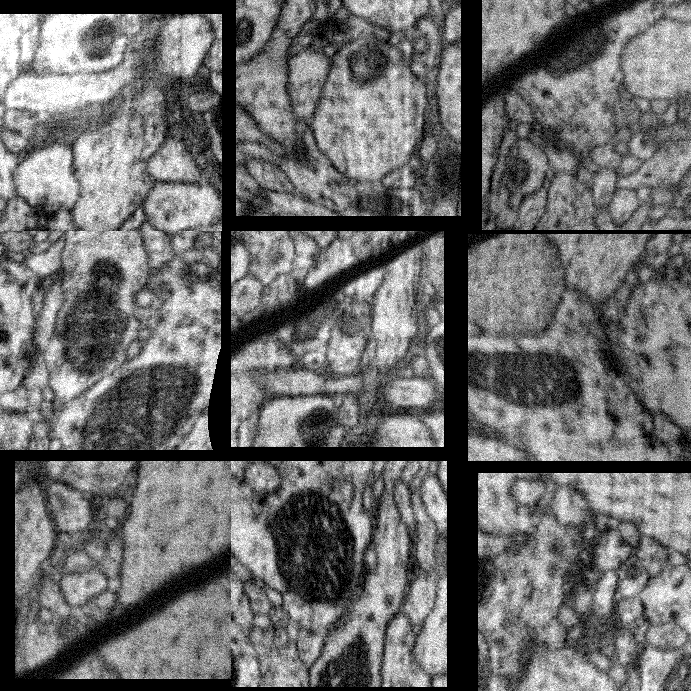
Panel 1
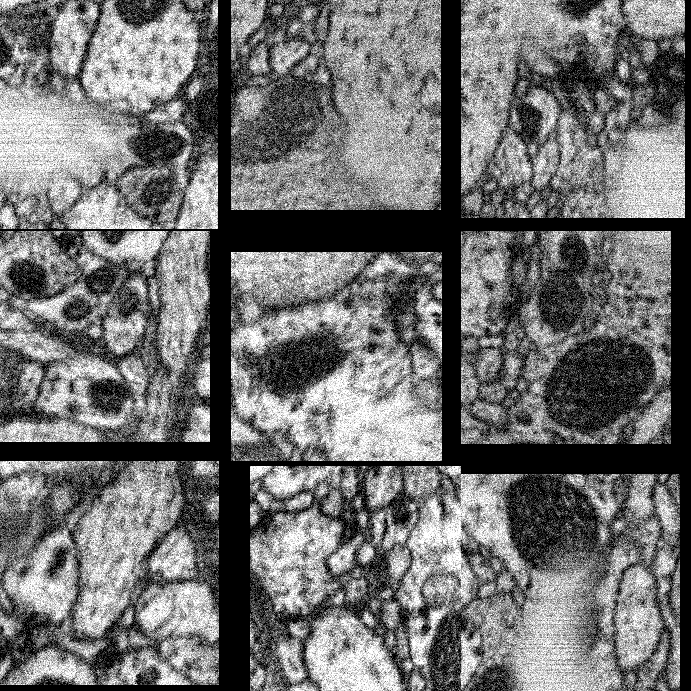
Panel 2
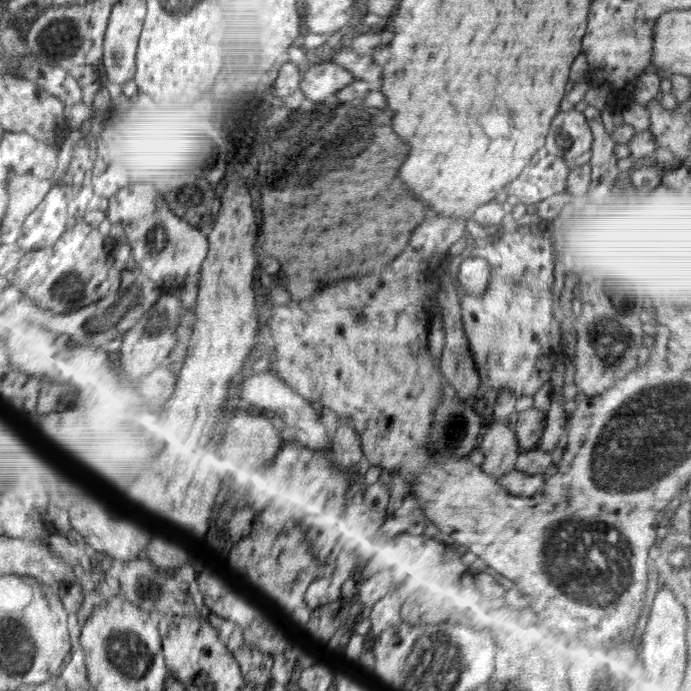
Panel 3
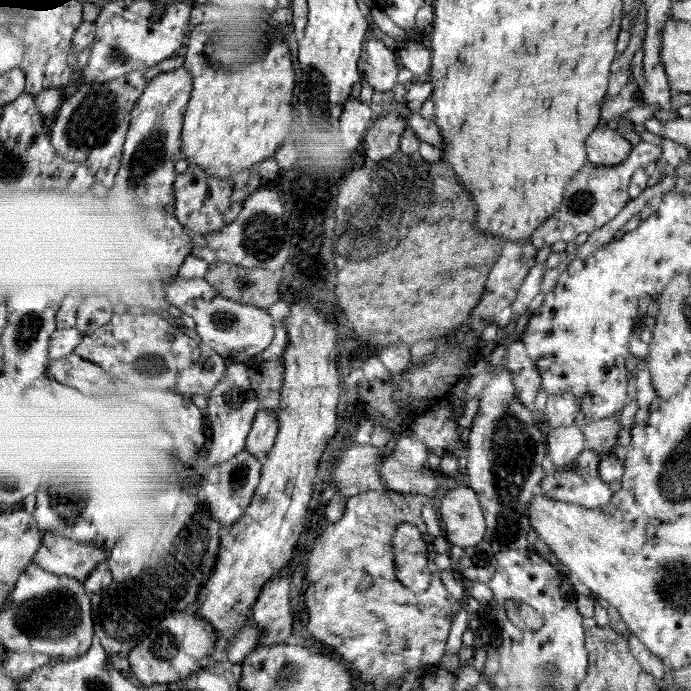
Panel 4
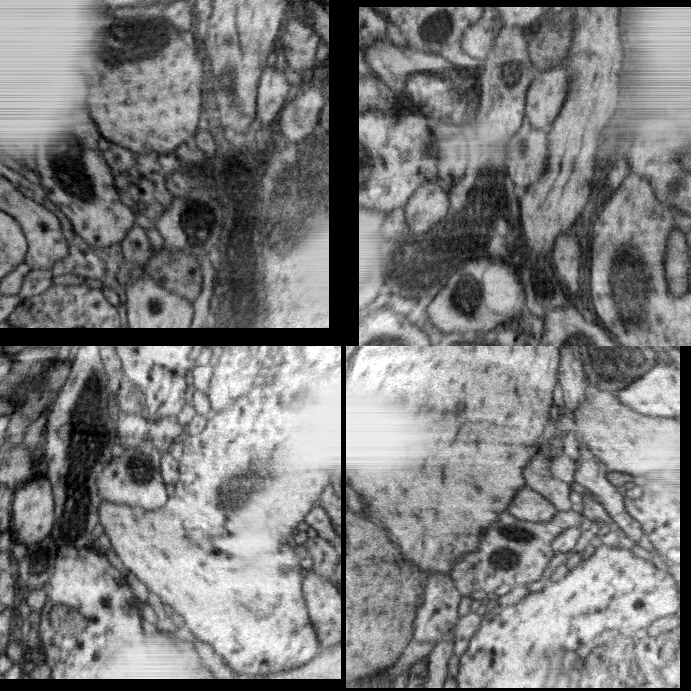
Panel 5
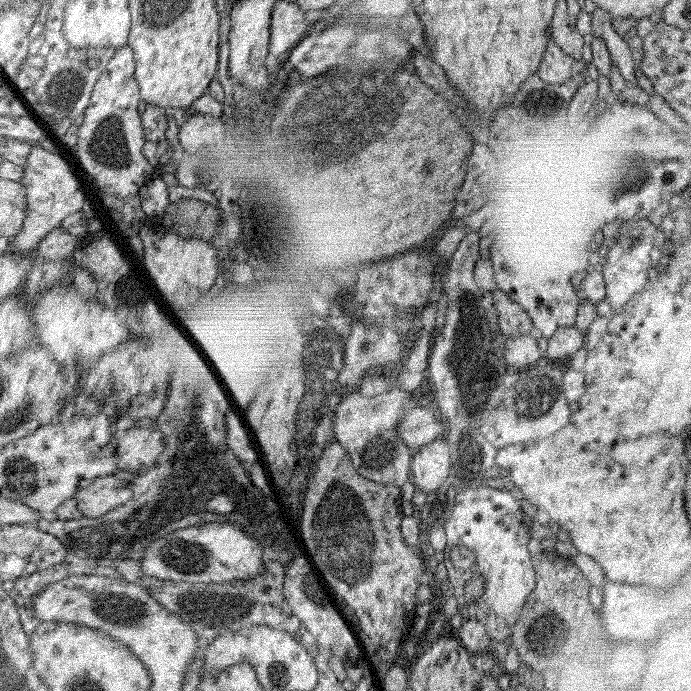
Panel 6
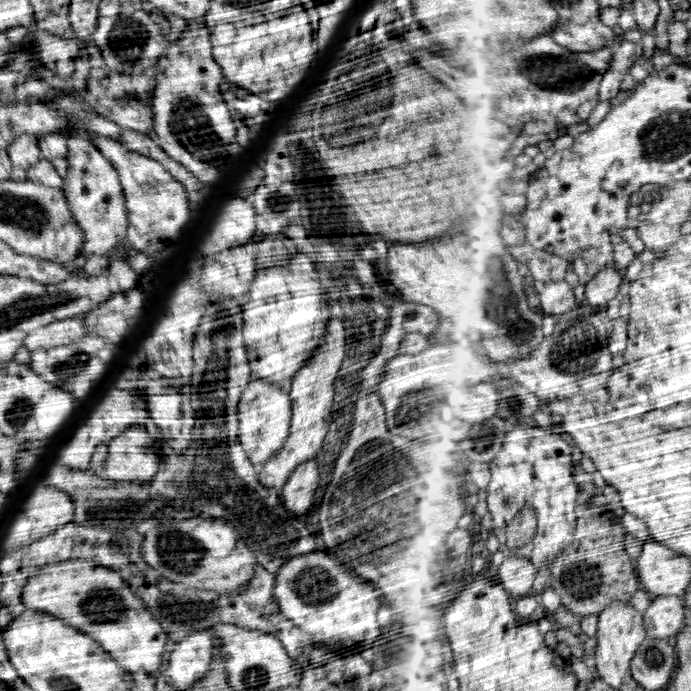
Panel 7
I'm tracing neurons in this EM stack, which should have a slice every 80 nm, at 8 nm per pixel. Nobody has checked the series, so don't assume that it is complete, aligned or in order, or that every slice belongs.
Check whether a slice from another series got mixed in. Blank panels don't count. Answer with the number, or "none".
none

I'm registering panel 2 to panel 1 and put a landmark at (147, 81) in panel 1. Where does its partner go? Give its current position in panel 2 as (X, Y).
(158, 473)

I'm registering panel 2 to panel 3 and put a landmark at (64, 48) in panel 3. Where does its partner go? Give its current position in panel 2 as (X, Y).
(2, 58)

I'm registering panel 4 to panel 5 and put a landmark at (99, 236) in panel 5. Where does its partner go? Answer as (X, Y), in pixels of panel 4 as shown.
(153, 266)

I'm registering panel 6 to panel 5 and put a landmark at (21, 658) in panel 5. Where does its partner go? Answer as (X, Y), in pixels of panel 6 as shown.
(432, 596)

